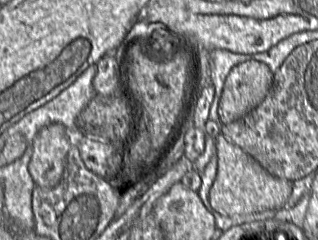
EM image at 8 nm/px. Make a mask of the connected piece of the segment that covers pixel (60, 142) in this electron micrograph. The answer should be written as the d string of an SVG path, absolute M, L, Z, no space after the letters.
M60 123L46 125L36 133L28 164L36 186L53 188L60 182L70 146L66 128Z

